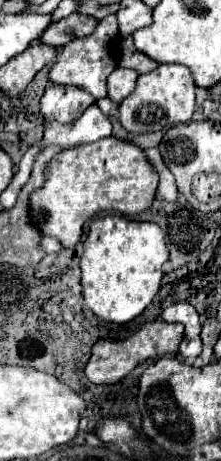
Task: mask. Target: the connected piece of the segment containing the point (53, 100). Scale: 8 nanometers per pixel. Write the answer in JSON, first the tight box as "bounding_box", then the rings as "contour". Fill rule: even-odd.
{"bounding_box":[40,84,96,124],"contour":[[[48,84],[40,100],[40,108],[46,120],[56,120],[62,124],[72,124],[82,116],[82,112],[92,106],[96,100],[82,88]]]}

